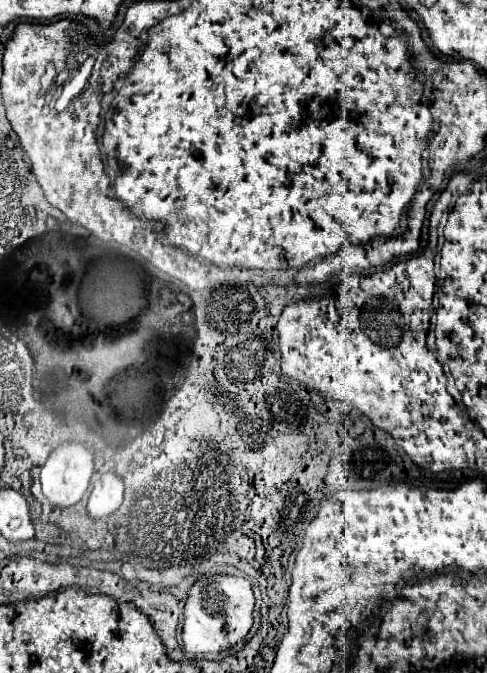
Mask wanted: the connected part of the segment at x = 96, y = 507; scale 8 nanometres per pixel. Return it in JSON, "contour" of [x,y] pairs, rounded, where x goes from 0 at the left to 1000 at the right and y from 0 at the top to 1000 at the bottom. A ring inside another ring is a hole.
{"contour":[[[216,704],[199,713],[183,734],[179,761],[187,773],[207,773],[228,767],[253,746],[253,716],[232,704]]]}

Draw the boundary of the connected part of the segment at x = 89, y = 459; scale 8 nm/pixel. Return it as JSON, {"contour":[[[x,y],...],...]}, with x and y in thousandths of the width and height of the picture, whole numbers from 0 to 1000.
{"contour":[[[125,660],[117,669],[105,672],[92,695],[84,698],[84,722],[92,740],[117,752],[117,755],[146,755],[162,743],[170,743],[170,734],[183,725],[183,713],[191,704],[191,669],[175,660]]]}

